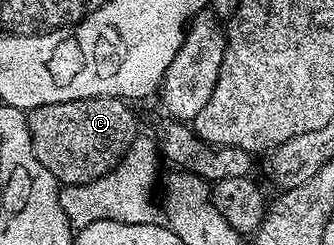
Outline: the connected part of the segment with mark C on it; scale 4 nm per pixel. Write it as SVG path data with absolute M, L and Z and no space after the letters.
M91 97L39 105L28 112L31 149L61 185L83 185L103 177L137 139L137 119L128 102L111 97Z

